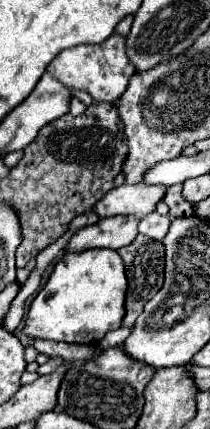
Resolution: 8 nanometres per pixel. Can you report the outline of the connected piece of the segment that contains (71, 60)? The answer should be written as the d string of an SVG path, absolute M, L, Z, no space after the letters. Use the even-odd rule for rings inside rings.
M113 34L103 44L89 44L89 46L77 46L77 48L63 50L59 56L51 60L51 64L47 66L47 72L69 88L85 90L97 102L117 102L119 96L125 92L127 82L131 74L135 72L135 68L127 60L125 38L119 34Z

